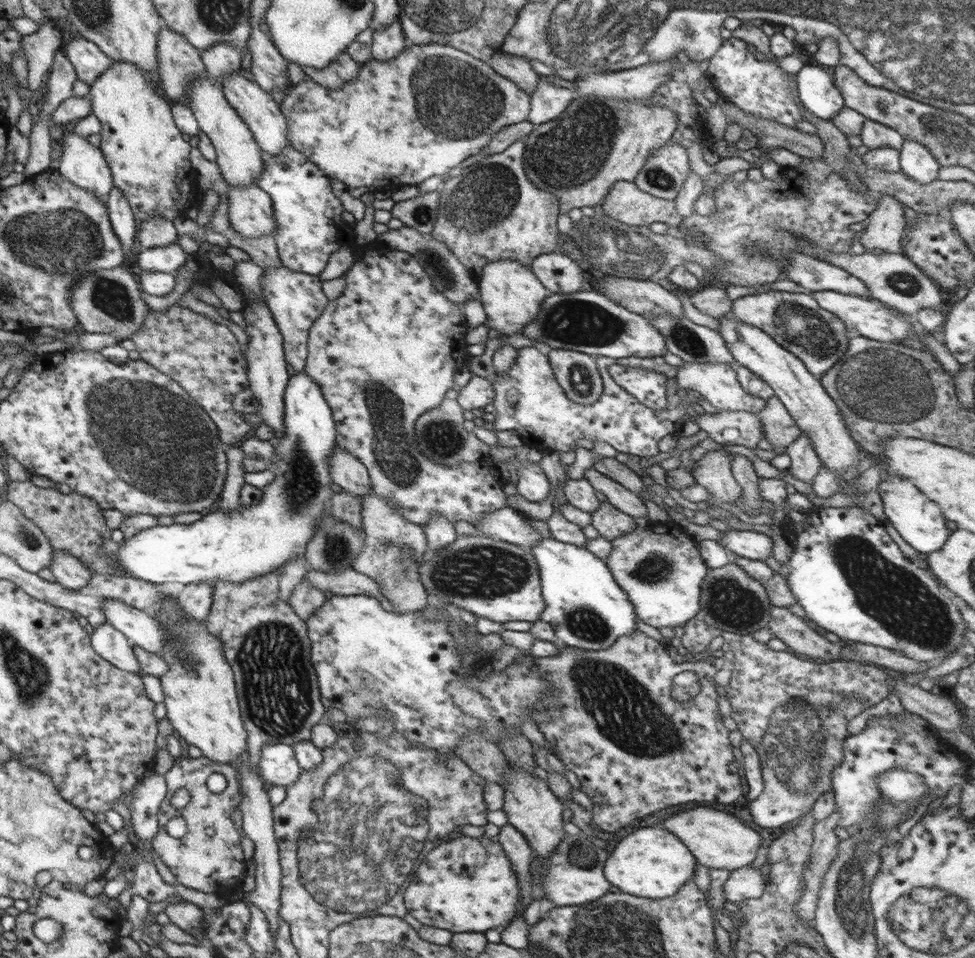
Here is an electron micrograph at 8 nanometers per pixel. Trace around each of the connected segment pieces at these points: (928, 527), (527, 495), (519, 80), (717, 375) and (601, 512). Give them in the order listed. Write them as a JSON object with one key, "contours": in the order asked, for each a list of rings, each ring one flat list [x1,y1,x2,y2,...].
{"contours":[[[889,474,884,477,877,487,884,502,884,514,902,538,922,554,930,554,940,550,950,536,950,529,946,526,946,518,940,506,922,494,915,483,904,476]],[[524,463,517,467,517,493,530,502,543,502,550,496,550,480,540,466]],[[499,49,490,56,489,64,500,76,512,80,519,90,530,97,536,91,539,84,538,74,526,58,507,54]],[[683,362,678,366,677,376,672,380,679,388,687,389,689,392,694,393,709,400,709,402,720,411,722,410,744,410,751,413,759,413,762,408,766,408,766,400,752,396,742,388,738,382,736,367,730,364,694,364,694,362]],[[601,502,593,512,591,525,600,533,600,537,609,541,634,532,640,524,632,516,617,510,610,502]]]}

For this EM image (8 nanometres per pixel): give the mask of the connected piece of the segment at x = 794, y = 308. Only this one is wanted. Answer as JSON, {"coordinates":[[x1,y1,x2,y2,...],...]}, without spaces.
{"coordinates":[[756,292,733,301,731,313,740,322,752,324,770,335,780,346,795,354,817,378,828,372,848,350,849,339,844,321,820,307,808,292]]}

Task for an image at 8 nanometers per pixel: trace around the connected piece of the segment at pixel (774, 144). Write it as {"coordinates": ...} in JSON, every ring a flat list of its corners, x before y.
{"coordinates":[[713,95,725,113,726,120,744,125,753,135,760,137,768,148,786,148,801,157,821,158,824,153,824,142,817,134,804,133,796,128,782,126,774,120,764,120,754,114,742,112,734,103,730,103,722,95]]}

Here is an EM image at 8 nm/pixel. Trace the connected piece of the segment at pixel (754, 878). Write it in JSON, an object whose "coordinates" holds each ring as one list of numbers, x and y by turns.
{"coordinates":[[748,864,730,873,724,883,724,898,741,905,745,900,760,897,765,890,764,885,766,880,762,878,762,870,756,870,752,864]]}

